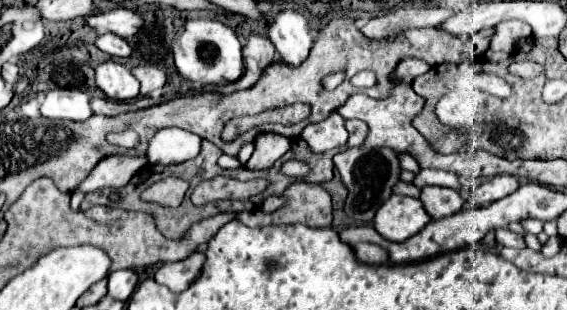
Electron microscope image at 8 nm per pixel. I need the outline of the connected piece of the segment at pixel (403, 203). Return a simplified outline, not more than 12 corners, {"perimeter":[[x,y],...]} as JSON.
{"perimeter":[[391,195],[373,219],[389,241],[419,233],[431,217],[421,201]]}

